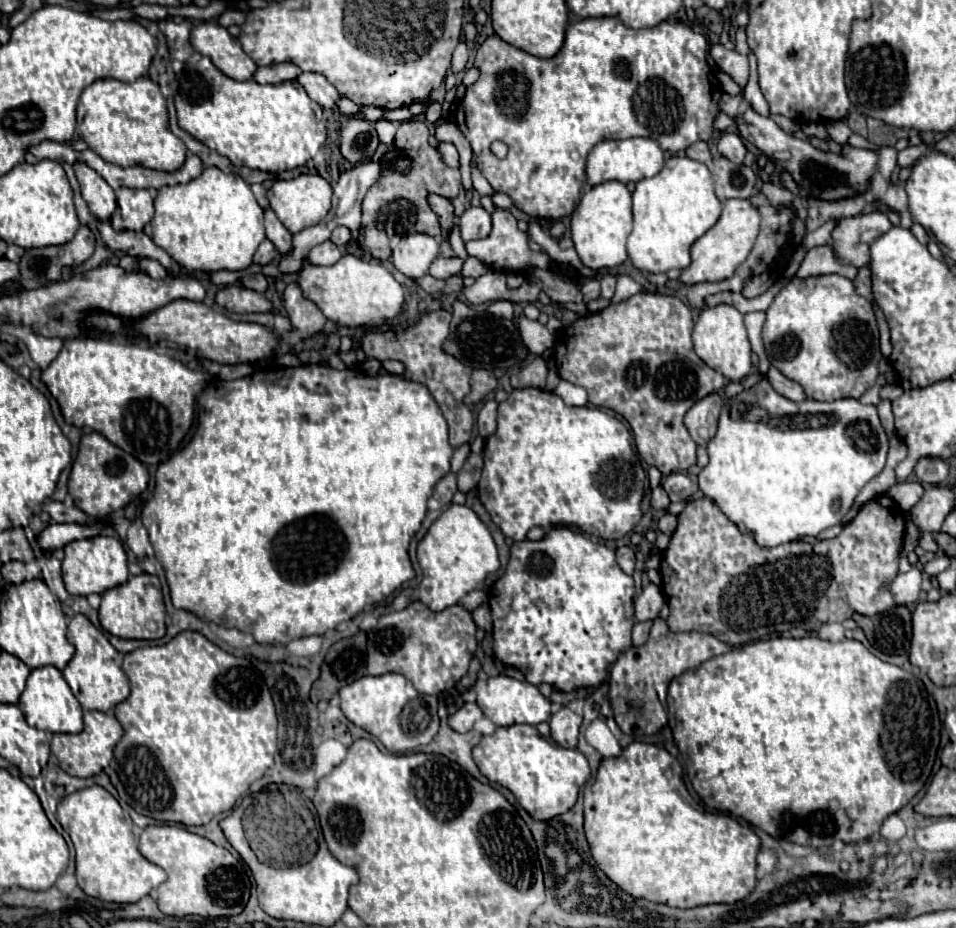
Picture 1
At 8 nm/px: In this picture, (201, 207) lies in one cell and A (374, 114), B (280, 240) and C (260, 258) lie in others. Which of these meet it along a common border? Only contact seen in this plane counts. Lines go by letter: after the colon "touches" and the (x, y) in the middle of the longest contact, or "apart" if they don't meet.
A: apart
B: touches (263, 224)
C: touches (257, 248)

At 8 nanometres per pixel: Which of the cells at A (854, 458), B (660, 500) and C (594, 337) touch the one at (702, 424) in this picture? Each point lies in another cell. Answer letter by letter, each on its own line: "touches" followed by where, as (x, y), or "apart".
A: touches (717, 423)
B: apart
C: touches (687, 411)

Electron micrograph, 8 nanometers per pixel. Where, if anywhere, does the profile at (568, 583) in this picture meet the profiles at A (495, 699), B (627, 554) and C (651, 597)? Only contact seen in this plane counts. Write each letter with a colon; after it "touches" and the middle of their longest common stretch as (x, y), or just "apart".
A: touches (531, 683)
B: touches (619, 565)
C: touches (633, 609)

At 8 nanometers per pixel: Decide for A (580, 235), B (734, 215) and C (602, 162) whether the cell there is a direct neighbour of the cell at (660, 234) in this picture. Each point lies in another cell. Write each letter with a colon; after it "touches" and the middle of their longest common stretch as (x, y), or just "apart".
A: touches (631, 229)
B: touches (699, 237)
C: touches (652, 176)

